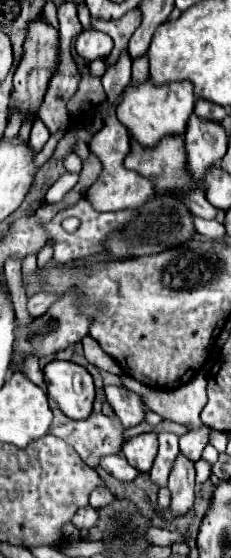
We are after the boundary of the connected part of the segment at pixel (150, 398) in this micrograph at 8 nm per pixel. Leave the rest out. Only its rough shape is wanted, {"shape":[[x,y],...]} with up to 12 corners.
{"shape":[[126,374],[124,388],[162,418],[202,426],[206,376],[174,392],[148,388]]}

